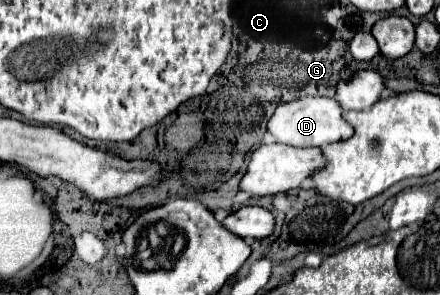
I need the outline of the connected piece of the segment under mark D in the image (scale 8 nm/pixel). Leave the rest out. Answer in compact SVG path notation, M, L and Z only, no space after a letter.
M302 97L290 103L280 103L266 129L276 139L276 143L292 147L322 147L334 141L344 141L354 133L354 129L342 119L340 105L326 97Z

